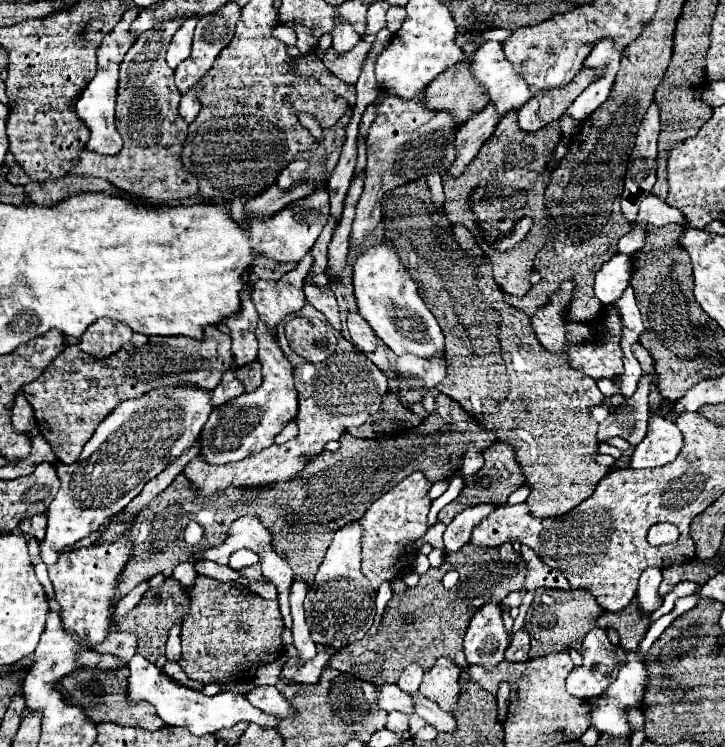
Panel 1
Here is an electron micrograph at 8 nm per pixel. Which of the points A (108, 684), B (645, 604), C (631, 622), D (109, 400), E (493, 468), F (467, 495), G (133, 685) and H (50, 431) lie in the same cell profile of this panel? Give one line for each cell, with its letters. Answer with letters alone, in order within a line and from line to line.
A
B
C
D H
E F
G

